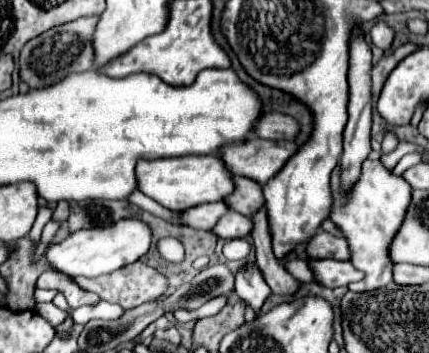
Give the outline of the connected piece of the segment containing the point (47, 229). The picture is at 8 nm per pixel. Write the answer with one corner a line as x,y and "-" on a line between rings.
50,220
45,225
45,227
43,228
41,237
40,237
40,241
39,241
40,244
38,245
36,254
34,255
34,260
39,260
42,257
42,255
44,255
49,245
50,239
53,238
59,226
60,226
59,222
54,221
54,220

